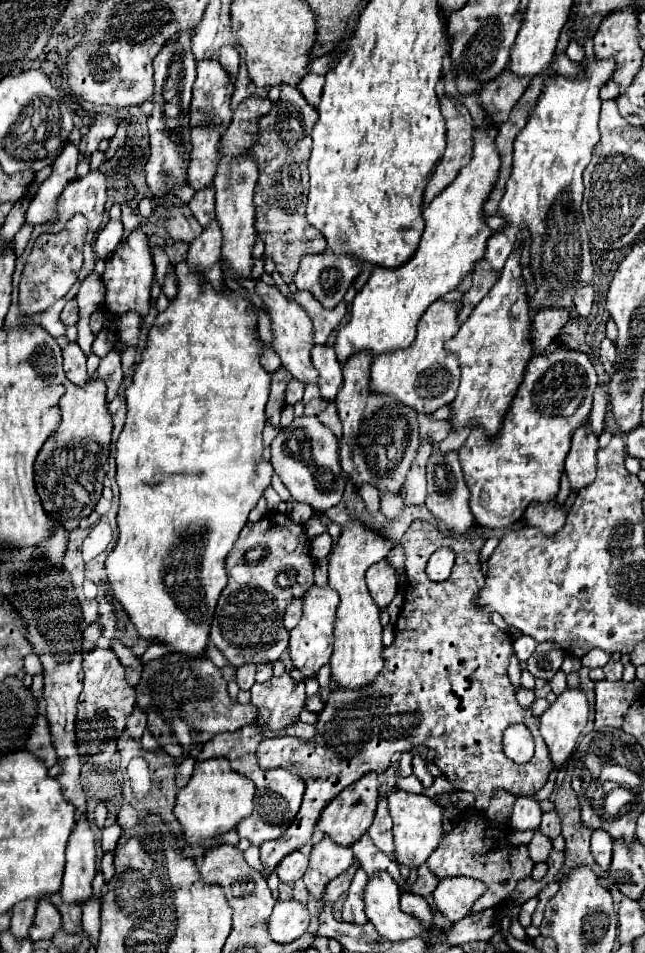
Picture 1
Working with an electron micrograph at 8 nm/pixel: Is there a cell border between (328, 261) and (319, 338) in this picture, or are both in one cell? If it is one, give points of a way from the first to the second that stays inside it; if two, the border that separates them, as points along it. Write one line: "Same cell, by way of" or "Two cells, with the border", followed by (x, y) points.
Two cells, with the border (299, 290), (305, 290), (308, 291), (308, 294), (313, 294), (314, 298), (326, 308), (333, 308), (337, 303), (342, 302)

